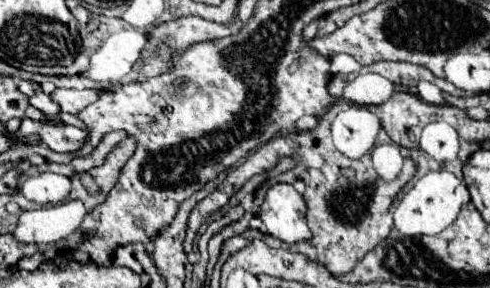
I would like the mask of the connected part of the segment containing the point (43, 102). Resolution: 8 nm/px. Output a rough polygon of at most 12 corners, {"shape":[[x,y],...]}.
{"shape":[[40,91],[30,105],[48,115],[48,123],[58,121],[58,105]]}

